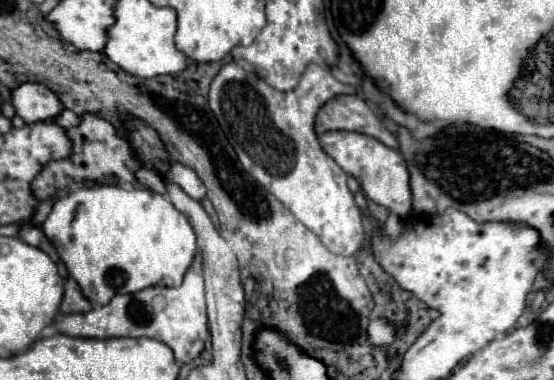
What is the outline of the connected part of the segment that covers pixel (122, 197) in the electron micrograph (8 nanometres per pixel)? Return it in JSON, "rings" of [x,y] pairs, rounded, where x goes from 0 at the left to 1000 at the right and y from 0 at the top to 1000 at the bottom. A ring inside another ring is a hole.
{"rings":[[[135,492],[96,534],[78,608],[164,803],[190,803],[211,771],[247,771],[276,750],[323,755],[356,655],[334,566],[262,492]]]}

